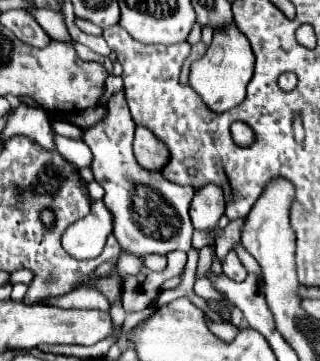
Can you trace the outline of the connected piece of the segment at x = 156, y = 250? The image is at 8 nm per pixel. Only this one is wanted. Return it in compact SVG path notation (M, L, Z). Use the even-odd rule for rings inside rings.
M123 92L113 94L106 107L109 108L107 116L95 126L83 130L83 140L93 152L91 170L95 174L95 180L105 188L103 202L107 204L107 208L111 208L111 212L115 212L113 236L117 238L121 250L137 258L147 254L169 254L173 250L189 252L193 236L189 218L189 204L195 194L193 186L175 184L167 180L163 174L143 170L137 164L133 154L135 122L131 118ZM135 208L149 208L149 212L141 214ZM159 208L165 208L165 212L159 212Z

